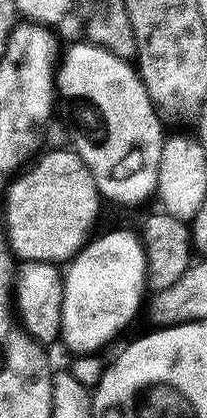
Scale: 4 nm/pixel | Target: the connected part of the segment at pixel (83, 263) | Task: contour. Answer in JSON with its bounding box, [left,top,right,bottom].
[60,232,147,354]

